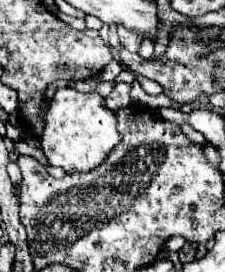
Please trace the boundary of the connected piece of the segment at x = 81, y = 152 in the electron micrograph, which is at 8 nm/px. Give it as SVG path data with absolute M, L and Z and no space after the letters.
M71 87L55 91L45 115L45 131L41 135L43 153L51 165L63 167L67 173L91 171L107 159L109 151L119 145L119 139L115 111L105 105L105 99L99 93L79 93Z

